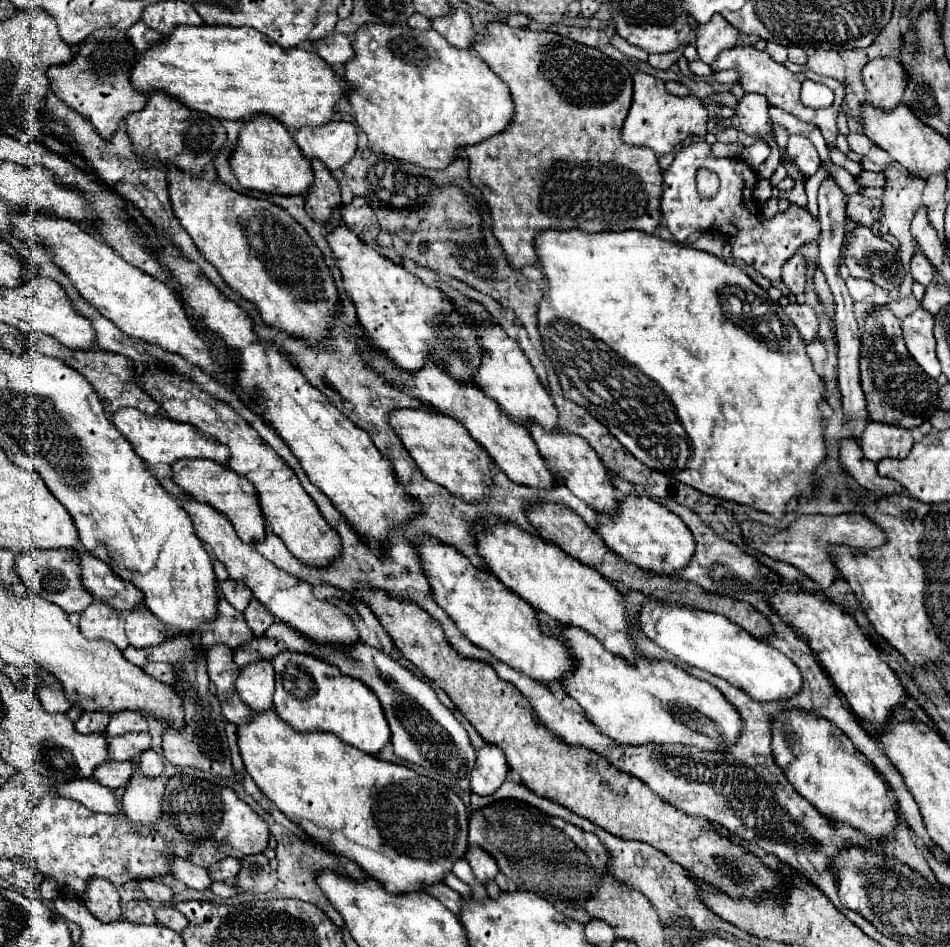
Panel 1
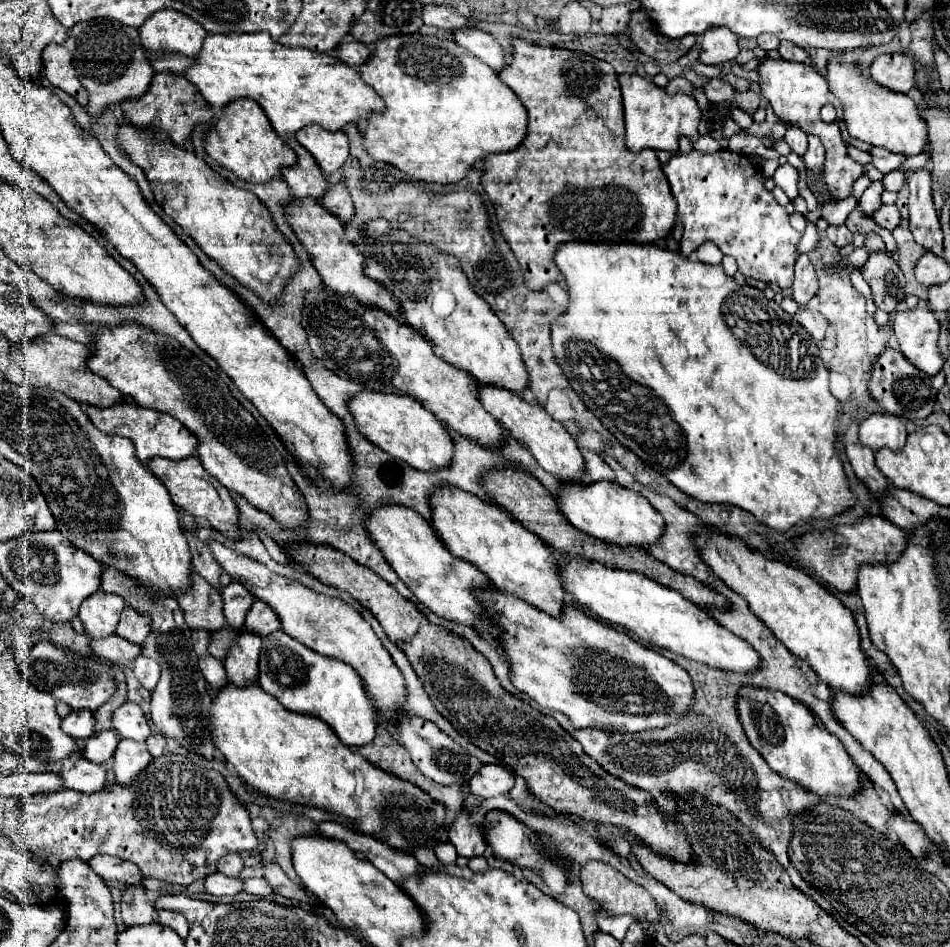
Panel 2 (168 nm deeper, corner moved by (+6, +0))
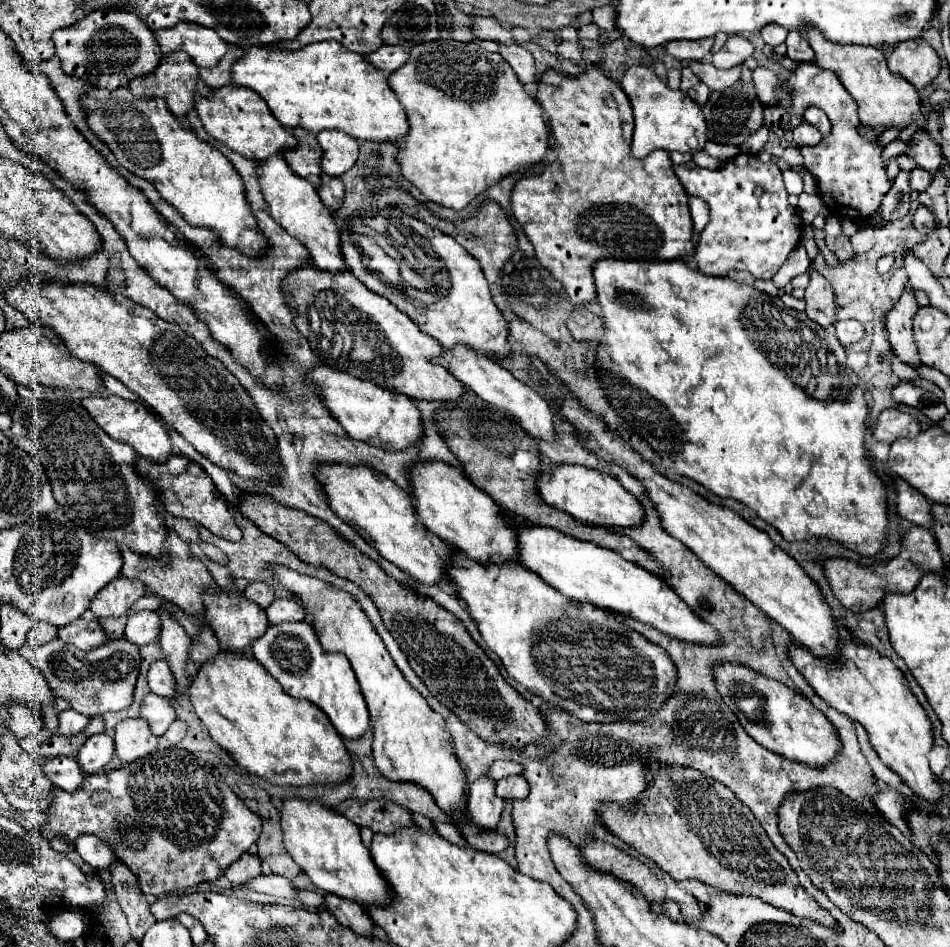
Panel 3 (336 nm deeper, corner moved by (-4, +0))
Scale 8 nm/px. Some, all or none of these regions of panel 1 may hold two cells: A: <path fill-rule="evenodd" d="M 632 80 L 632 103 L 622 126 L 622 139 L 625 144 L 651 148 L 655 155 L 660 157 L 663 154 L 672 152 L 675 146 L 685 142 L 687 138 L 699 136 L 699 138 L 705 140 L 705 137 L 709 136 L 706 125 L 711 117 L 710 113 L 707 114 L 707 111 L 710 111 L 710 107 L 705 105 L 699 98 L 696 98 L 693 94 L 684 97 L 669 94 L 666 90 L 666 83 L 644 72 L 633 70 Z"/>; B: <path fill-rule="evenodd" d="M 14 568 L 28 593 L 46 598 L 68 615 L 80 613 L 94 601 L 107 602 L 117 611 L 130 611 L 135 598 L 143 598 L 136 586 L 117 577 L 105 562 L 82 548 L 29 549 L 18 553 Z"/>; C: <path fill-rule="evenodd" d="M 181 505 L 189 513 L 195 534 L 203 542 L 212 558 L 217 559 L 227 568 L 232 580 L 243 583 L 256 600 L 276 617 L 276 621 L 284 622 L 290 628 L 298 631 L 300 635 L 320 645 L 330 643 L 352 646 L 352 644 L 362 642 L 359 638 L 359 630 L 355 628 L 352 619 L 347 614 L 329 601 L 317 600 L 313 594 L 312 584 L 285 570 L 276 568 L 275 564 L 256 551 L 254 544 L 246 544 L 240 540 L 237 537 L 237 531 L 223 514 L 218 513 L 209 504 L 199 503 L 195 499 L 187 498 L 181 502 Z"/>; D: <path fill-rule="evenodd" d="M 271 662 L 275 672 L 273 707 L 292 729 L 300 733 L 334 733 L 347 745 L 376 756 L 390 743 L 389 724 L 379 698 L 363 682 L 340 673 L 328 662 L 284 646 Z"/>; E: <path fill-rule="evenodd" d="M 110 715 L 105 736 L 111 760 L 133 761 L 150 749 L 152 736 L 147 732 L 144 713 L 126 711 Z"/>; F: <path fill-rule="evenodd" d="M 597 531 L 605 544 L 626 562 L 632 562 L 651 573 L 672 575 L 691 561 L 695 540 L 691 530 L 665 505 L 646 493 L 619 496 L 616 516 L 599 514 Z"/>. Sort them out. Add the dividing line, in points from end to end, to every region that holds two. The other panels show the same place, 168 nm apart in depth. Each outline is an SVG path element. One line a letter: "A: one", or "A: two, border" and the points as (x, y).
A: one
B: two, border (77, 550), (76, 558), (79, 561), (80, 580), (83, 587), (94, 600)
C: one
D: one
E: two, border (146, 732), (126, 732), (118, 736), (106, 736)
F: one

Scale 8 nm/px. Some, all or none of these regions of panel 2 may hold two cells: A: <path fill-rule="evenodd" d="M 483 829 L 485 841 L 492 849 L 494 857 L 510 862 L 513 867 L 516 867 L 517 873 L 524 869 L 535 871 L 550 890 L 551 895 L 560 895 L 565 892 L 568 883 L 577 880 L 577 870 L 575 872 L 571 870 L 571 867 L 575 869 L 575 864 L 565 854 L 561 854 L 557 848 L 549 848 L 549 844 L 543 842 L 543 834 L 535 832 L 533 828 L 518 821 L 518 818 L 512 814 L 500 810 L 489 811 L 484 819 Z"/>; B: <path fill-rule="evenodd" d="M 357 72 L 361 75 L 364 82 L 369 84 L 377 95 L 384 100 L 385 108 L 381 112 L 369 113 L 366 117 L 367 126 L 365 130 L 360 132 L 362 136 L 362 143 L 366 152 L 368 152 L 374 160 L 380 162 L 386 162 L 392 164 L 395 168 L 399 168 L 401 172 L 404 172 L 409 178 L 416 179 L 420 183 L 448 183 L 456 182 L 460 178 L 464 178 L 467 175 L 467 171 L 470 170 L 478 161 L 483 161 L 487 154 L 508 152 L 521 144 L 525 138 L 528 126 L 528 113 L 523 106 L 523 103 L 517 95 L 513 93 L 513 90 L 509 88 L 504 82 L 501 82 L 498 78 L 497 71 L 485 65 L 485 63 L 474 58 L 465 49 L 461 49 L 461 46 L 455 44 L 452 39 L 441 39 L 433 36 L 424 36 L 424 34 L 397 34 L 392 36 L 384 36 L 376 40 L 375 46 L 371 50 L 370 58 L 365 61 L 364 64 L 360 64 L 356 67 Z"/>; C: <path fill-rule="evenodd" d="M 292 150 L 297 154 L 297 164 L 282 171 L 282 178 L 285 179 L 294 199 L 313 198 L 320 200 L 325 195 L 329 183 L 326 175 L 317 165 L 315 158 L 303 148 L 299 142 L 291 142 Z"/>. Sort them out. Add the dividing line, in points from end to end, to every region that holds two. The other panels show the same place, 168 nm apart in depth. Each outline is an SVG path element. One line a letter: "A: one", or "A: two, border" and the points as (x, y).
A: one
B: one
C: one

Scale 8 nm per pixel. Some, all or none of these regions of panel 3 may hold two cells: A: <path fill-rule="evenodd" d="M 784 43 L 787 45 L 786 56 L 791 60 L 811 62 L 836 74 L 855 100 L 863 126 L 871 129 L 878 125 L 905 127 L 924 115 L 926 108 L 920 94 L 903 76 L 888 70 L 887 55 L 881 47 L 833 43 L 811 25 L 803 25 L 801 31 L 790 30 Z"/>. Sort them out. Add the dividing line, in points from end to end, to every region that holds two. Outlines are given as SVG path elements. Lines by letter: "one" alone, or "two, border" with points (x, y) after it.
A: two, border (801, 30), (813, 51), (814, 62)

